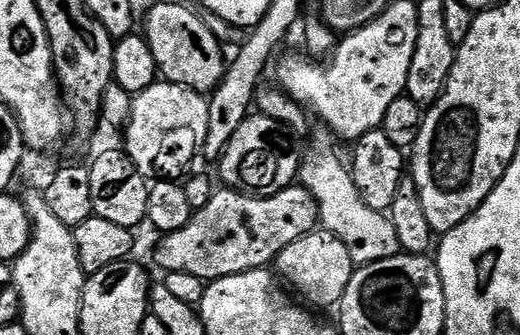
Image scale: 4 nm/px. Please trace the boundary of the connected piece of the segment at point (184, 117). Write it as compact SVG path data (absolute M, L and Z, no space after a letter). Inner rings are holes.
M156 81L149 89L134 96L131 117L127 121L125 154L149 181L180 178L179 174L200 154L209 121L208 100L200 92L176 83Z

